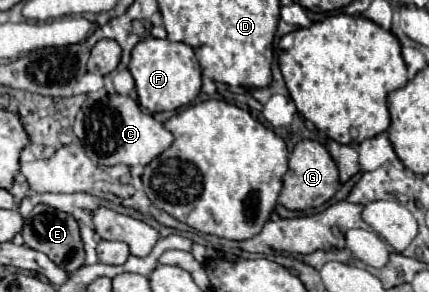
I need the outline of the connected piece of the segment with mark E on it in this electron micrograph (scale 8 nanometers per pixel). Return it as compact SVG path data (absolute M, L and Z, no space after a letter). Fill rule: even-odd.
M36 205L30 211L30 215L26 217L22 237L28 247L46 253L58 267L66 269L68 273L72 273L84 265L84 245L80 239L80 227L78 227L78 221L68 213L56 211L48 205Z

